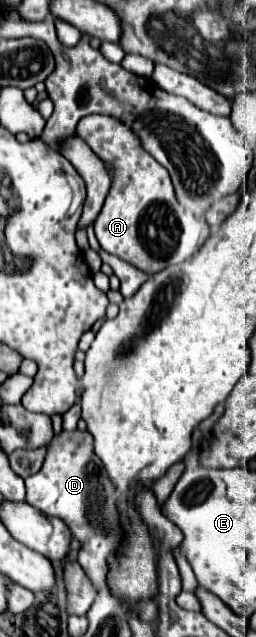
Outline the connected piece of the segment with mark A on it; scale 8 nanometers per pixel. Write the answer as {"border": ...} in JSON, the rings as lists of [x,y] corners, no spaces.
{"border":[[[105,114],[83,116],[77,124],[77,136],[91,146],[113,176],[111,190],[95,220],[101,248],[145,274],[157,274],[171,264],[191,260],[209,238],[209,226],[205,220],[185,214],[175,198],[169,172],[145,152],[139,136],[121,120]]]}

